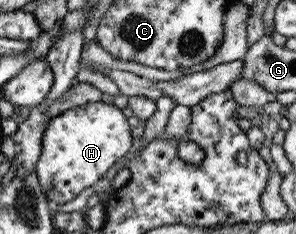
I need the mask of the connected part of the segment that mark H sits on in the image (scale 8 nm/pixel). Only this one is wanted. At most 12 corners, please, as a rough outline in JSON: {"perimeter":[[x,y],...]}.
{"perimeter":[[101,101],[48,121],[34,166],[54,213],[129,151]]}

